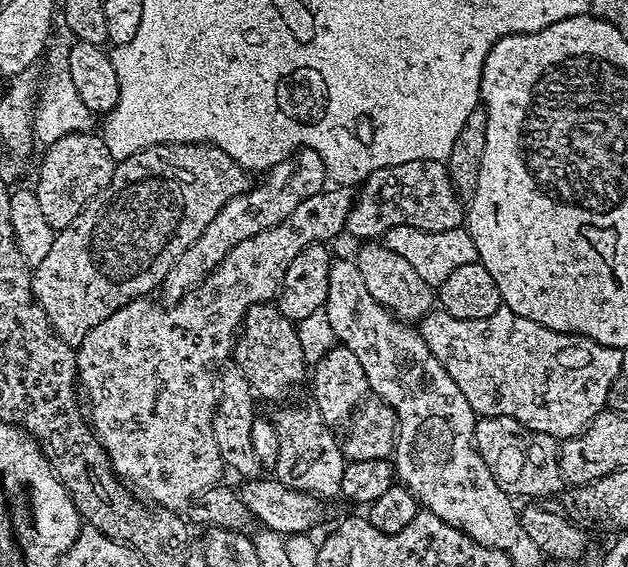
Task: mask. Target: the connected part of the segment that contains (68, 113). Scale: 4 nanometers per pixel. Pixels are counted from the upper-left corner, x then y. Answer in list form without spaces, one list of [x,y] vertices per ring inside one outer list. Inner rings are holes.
[[[64,27],[51,36],[44,52],[44,63],[47,63],[46,69],[50,74],[42,83],[39,82],[35,112],[35,140],[42,145],[55,143],[60,137],[72,132],[91,132],[92,125],[96,122],[93,112],[80,100],[68,69],[67,57],[73,44],[73,35]]]

